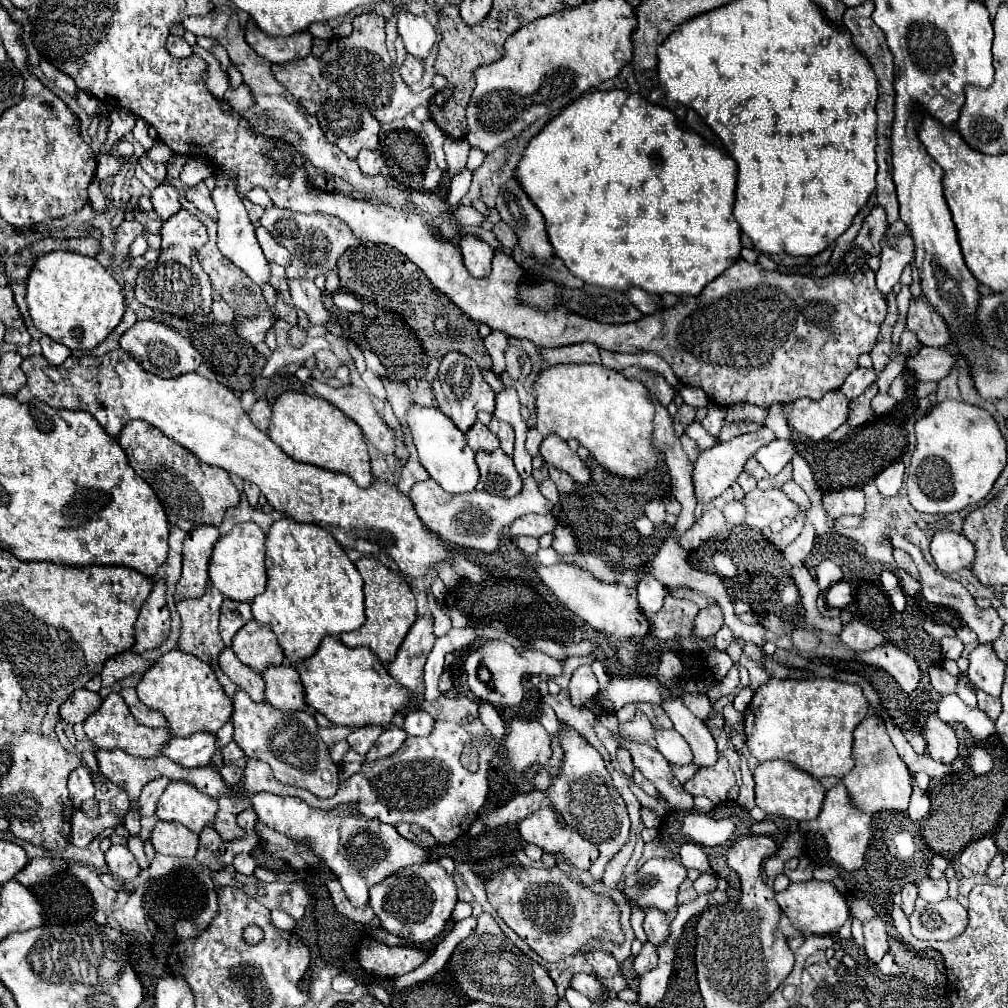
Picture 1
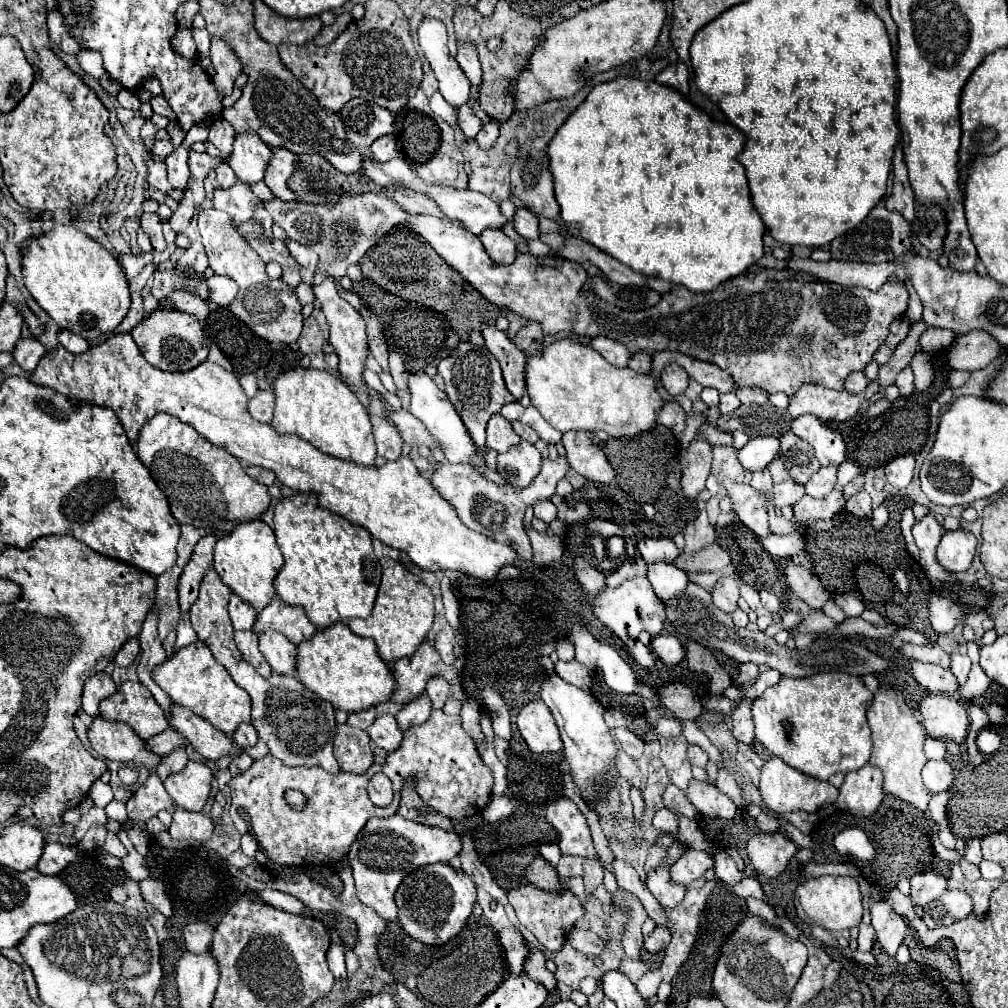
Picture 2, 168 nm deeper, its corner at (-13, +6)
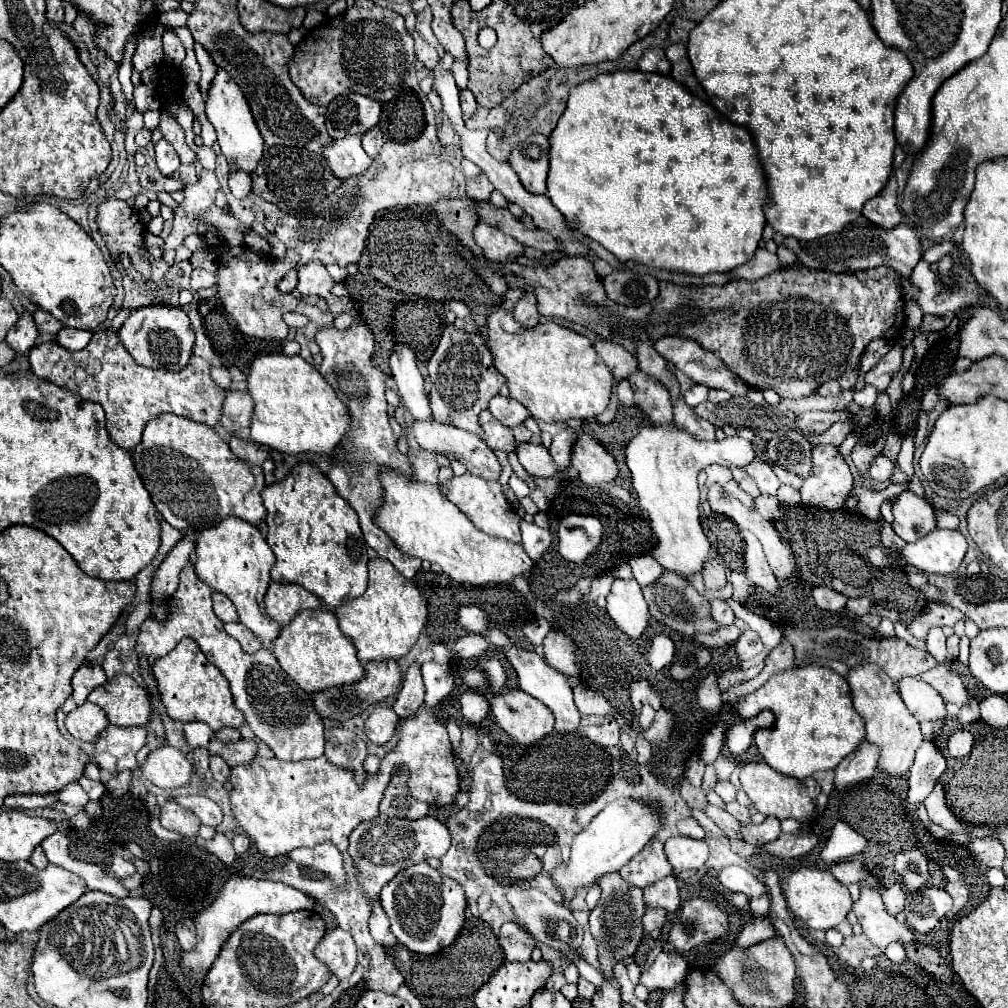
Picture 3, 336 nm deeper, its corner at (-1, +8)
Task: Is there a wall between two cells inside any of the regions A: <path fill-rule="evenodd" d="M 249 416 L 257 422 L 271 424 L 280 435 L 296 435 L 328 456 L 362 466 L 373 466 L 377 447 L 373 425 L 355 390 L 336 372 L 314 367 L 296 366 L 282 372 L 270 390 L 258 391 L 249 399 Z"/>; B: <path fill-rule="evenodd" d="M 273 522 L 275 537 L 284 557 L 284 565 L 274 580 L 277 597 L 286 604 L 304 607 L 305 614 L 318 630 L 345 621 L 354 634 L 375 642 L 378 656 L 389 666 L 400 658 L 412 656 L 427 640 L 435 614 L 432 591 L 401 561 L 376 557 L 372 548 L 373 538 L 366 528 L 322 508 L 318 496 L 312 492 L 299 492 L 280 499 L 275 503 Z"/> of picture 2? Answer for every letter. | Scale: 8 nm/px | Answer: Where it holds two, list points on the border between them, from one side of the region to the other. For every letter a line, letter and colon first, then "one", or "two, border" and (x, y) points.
A: two, border (271, 389), (274, 397), (271, 423)
B: two, border (380, 558), (378, 561), (382, 575), (371, 611), (366, 617), (352, 617), (345, 621)

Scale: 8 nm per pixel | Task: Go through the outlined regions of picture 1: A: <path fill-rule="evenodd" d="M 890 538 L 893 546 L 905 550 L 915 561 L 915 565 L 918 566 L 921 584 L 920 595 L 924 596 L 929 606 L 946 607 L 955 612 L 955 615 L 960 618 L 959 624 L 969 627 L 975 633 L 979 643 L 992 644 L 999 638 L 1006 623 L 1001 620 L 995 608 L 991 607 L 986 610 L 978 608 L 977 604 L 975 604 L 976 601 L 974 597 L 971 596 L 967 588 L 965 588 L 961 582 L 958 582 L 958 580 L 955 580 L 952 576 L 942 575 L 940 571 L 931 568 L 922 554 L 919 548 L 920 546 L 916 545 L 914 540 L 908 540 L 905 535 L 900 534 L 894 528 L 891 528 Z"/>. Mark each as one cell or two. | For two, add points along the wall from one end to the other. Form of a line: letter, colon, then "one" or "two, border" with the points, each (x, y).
A: one

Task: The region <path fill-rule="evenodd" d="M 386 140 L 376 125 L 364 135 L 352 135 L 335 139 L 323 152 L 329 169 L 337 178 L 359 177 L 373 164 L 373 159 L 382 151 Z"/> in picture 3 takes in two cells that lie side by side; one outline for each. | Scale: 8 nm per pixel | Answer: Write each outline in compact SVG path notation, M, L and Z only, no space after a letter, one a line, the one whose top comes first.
M376 125L374 128L367 130L364 135L361 135L362 147L364 147L365 154L369 158L377 159L377 155L382 151L382 146L384 146L386 140L384 135L380 131L380 127Z
M361 135L335 139L323 152L329 169L337 178L359 177L373 164L373 159L365 154Z

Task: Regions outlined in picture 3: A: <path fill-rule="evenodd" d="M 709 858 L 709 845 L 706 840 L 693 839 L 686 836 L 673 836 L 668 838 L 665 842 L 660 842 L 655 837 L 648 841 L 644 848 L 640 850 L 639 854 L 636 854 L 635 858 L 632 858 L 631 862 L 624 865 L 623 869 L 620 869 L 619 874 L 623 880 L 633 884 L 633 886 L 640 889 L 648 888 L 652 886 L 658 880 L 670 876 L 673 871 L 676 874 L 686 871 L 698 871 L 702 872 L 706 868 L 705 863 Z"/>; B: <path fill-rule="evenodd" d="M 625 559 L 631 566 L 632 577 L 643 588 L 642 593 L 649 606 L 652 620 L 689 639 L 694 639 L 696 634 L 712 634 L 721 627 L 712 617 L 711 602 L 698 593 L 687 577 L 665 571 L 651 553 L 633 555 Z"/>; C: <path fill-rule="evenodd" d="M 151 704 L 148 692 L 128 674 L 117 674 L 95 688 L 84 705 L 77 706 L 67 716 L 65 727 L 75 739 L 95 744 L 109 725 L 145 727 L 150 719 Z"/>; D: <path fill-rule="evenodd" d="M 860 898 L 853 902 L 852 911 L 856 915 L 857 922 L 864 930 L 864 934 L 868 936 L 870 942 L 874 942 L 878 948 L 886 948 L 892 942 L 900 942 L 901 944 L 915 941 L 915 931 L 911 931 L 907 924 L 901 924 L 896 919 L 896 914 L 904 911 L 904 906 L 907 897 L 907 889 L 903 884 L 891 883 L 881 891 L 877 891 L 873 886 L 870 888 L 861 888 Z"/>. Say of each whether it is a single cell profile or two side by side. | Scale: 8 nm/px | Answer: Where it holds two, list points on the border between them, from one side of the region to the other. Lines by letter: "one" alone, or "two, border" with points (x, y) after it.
A: two, border (665, 842), (663, 851), (673, 870)
B: two, border (664, 570), (658, 579), (643, 589)
C: two, border (87, 702), (91, 701), (97, 705), (103, 711), (110, 724)
D: two, border (881, 891), (880, 894), (884, 907), (894, 915)

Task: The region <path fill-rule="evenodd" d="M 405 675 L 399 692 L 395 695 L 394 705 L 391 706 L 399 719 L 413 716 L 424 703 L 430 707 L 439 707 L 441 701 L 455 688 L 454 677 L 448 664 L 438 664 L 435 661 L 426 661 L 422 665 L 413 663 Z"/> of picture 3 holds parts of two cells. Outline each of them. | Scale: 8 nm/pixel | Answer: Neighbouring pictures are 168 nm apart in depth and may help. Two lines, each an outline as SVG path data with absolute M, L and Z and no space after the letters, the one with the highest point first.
M426 661L420 665L425 686L425 703L430 707L439 707L455 688L454 677L448 664Z
M413 663L405 675L399 692L395 695L394 705L391 706L399 719L413 716L425 703L425 686L420 665Z

